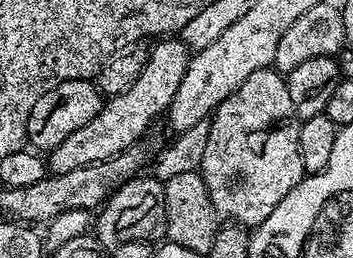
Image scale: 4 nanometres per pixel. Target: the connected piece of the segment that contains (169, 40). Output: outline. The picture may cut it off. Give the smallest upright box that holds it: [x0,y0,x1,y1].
[47,36,191,175]

